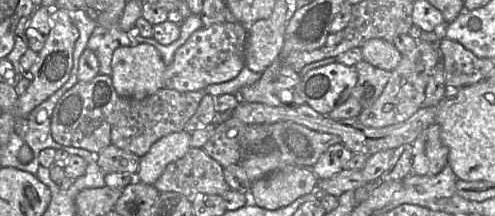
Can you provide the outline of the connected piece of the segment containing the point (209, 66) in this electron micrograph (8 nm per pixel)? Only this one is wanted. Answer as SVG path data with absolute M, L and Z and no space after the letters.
M238 22L214 24L210 27L202 27L197 30L176 51L173 62L166 66L164 87L179 92L203 91L209 85L228 82L236 78L245 67L247 37L247 28Z

